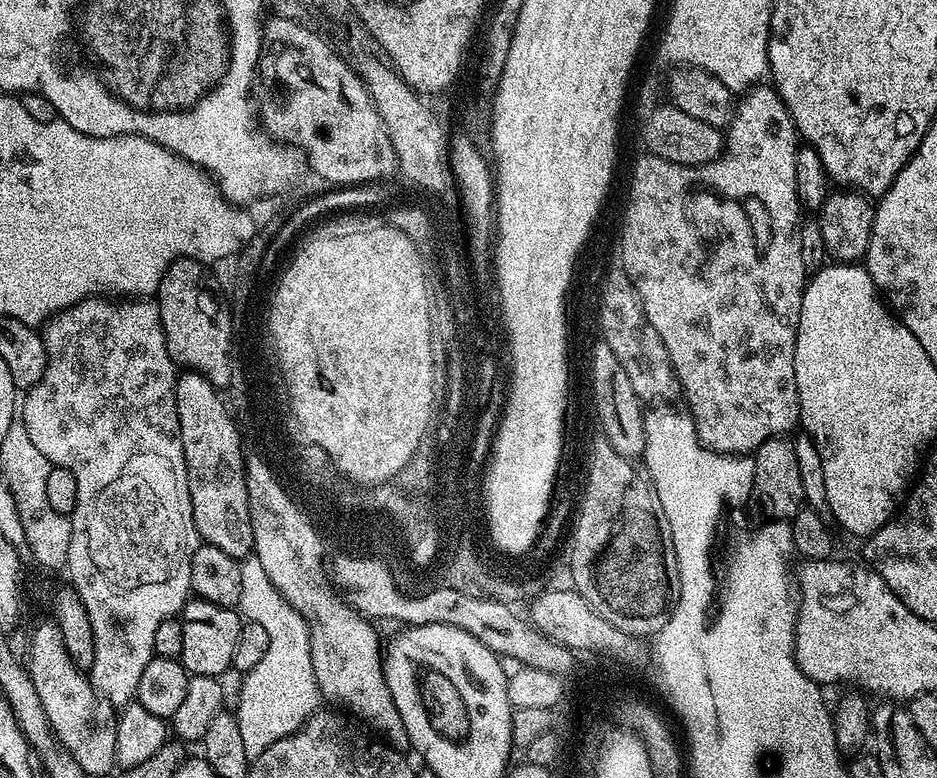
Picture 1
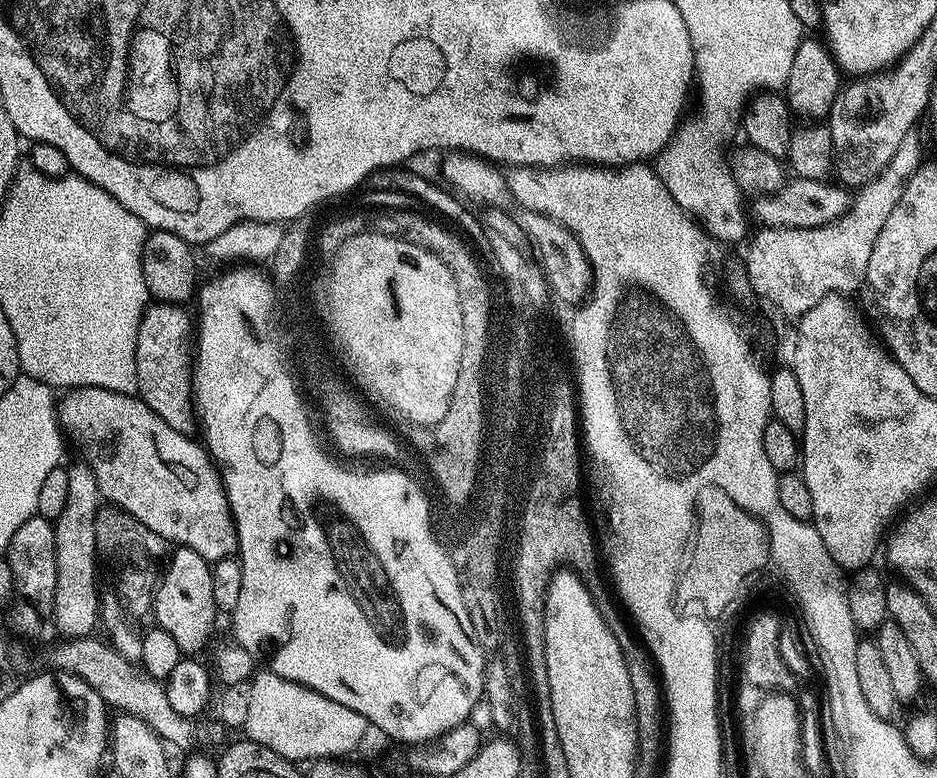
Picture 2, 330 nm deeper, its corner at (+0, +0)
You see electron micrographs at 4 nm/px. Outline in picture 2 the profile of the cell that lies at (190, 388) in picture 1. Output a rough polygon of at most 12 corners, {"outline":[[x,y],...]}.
{"outline":[[153,303],[136,387],[169,426],[198,428],[194,320]]}

